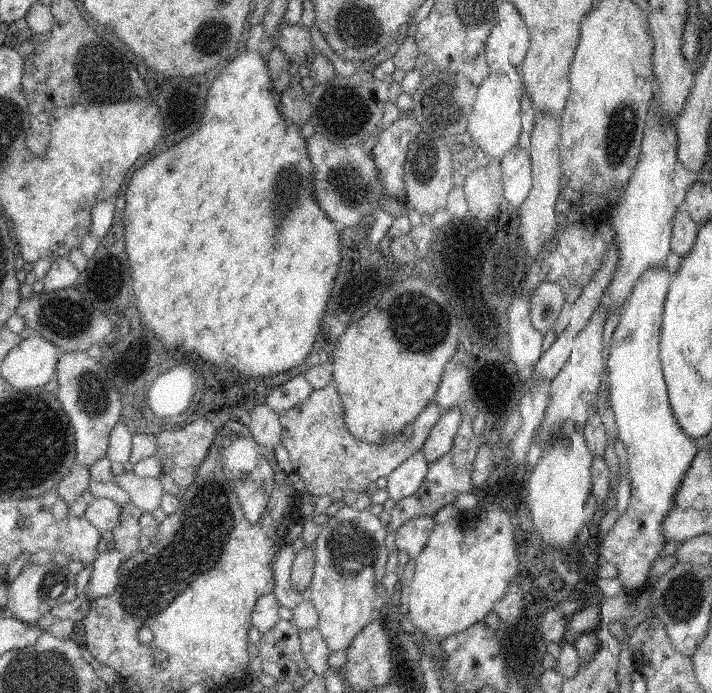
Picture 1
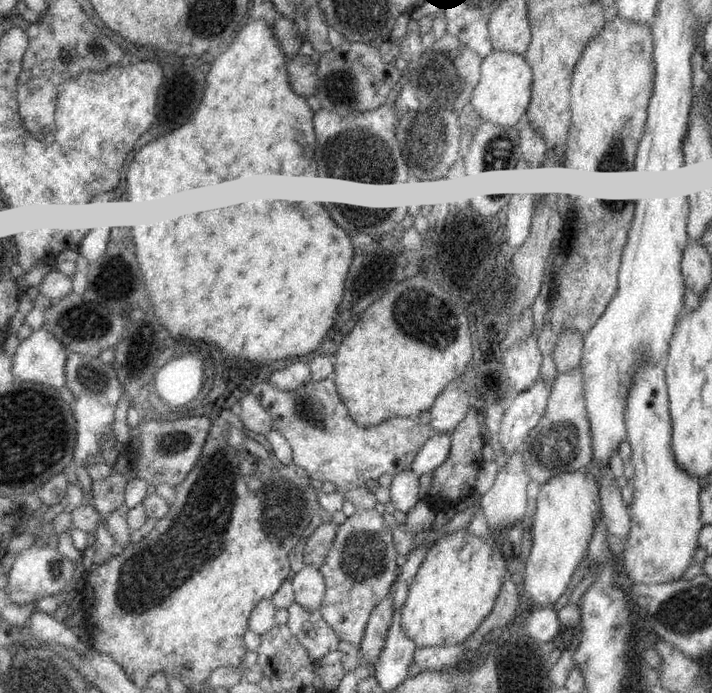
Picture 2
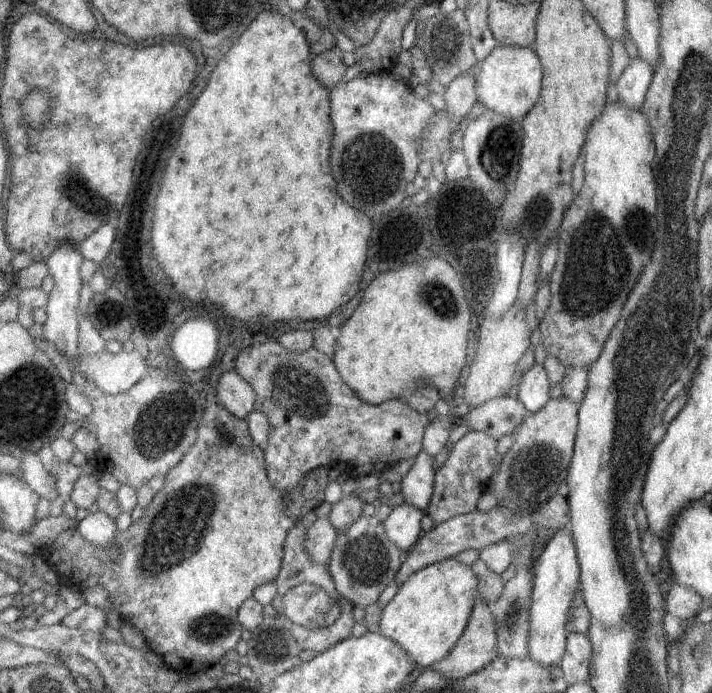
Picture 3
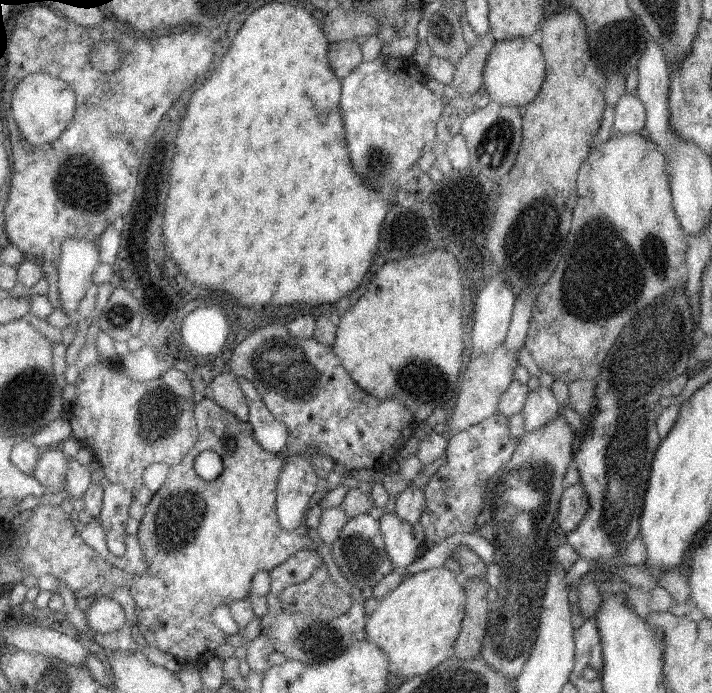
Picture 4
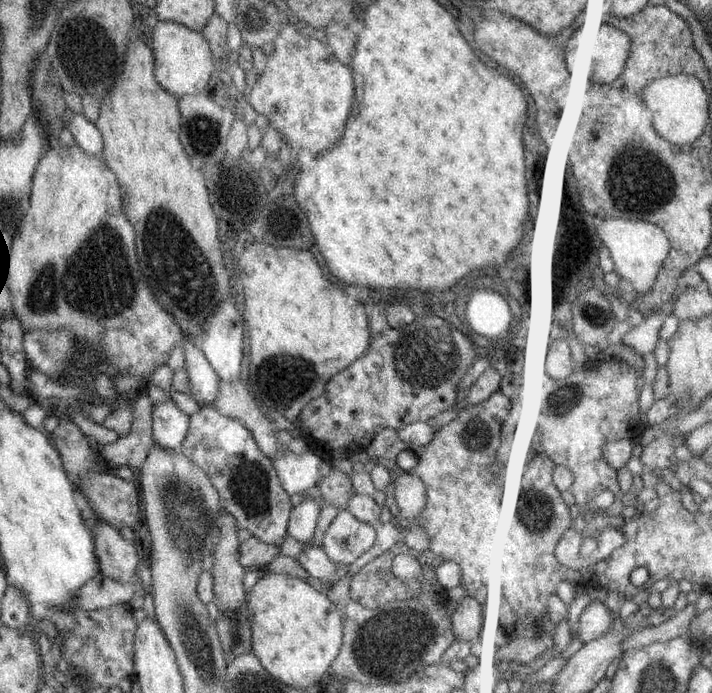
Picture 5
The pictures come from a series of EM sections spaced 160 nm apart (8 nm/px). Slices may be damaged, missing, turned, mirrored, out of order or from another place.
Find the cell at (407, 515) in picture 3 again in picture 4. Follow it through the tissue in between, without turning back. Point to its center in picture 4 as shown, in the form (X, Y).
(402, 548)

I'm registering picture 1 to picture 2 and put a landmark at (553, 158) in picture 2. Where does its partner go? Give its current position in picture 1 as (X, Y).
(553, 162)

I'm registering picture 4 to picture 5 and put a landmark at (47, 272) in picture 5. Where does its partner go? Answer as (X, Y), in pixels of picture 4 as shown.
(660, 273)

